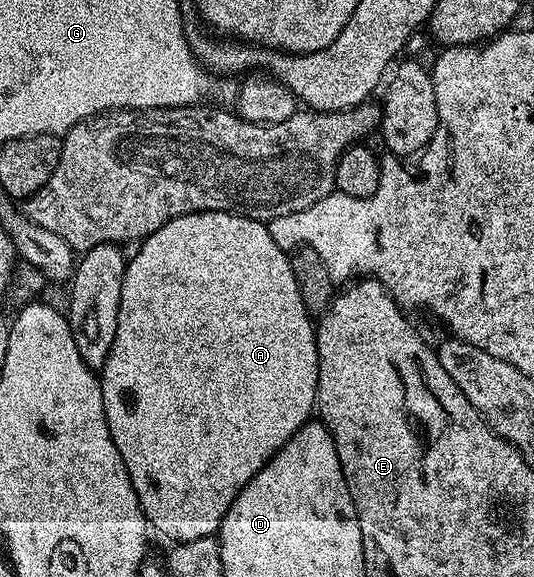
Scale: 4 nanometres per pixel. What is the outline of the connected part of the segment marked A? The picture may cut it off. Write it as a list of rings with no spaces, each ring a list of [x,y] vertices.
[[[194,212],[173,218],[153,234],[146,236],[135,253],[130,253],[127,269],[121,282],[121,302],[117,314],[117,334],[113,338],[113,350],[101,369],[103,401],[109,434],[129,470],[133,490],[141,502],[141,510],[147,516],[150,527],[155,528],[171,542],[184,544],[197,538],[215,536],[221,522],[233,506],[237,494],[264,468],[281,446],[312,419],[317,408],[315,387],[319,377],[319,355],[315,341],[316,325],[312,313],[307,311],[297,286],[297,278],[291,269],[291,257],[269,234],[266,223],[232,212]]]

